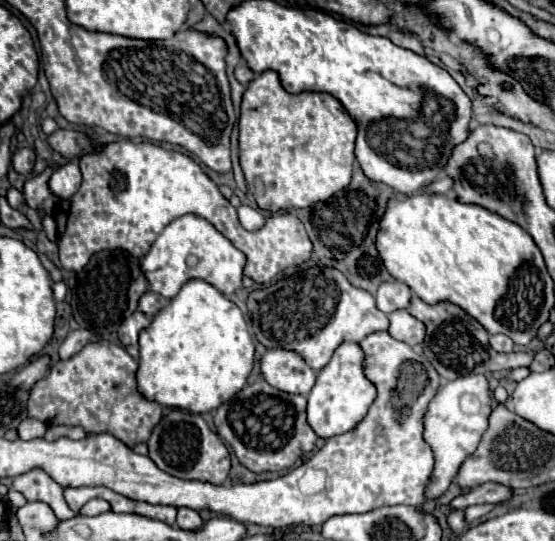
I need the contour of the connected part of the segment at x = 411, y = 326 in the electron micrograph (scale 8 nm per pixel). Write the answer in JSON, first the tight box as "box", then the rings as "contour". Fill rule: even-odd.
{"box":[388,309,426,345],"contour":[[[398,309],[394,313],[388,315],[390,319],[390,329],[388,333],[398,339],[404,341],[408,345],[418,345],[424,341],[426,335],[426,327],[422,325],[422,321],[418,321],[416,317],[412,317],[406,309]]]}

